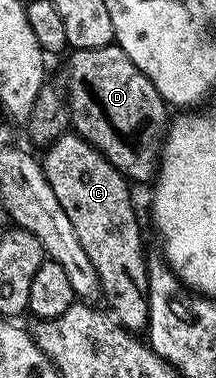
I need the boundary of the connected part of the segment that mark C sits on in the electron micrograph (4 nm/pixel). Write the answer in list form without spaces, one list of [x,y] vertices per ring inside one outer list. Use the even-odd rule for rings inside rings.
[[[73,130],[63,132],[50,144],[45,145],[41,153],[40,163],[48,178],[48,186],[52,186],[52,194],[56,194],[64,214],[68,214],[68,222],[72,222],[72,230],[76,230],[76,238],[80,238],[80,246],[84,246],[84,254],[96,266],[98,287],[101,297],[110,306],[109,311],[121,327],[131,334],[138,334],[149,325],[148,286],[150,279],[146,273],[146,253],[142,248],[142,228],[138,225],[138,216],[134,213],[134,200],[130,197],[131,185],[126,177],[104,158],[104,154],[96,151],[84,137]]]

